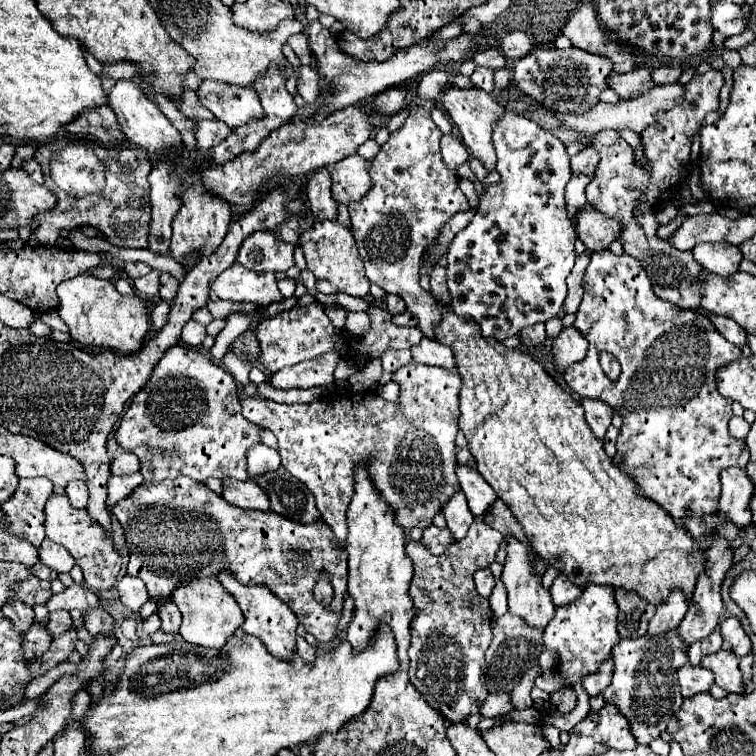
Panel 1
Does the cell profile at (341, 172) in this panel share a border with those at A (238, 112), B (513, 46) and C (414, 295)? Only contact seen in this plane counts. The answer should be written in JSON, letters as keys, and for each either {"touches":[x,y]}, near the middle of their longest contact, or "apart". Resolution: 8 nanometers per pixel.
{"A":"apart","B":"apart","C":{"touches":[368,189]}}

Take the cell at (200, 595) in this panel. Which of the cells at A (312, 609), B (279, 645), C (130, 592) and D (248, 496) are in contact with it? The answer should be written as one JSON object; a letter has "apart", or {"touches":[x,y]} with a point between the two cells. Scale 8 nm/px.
{"A":{"touches":[190,579]},"B":{"touches":[234,599]},"C":"apart","D":"apart"}

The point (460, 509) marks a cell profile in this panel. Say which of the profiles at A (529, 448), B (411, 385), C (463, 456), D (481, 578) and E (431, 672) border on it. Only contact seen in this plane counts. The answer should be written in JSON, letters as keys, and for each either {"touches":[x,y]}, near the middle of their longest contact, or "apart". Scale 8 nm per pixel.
{"A":"apart","B":{"touches":[447,500]},"C":"apart","D":"apart","E":{"touches":[467,532]}}

